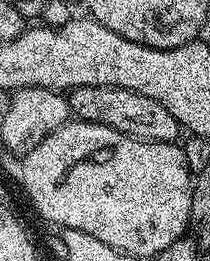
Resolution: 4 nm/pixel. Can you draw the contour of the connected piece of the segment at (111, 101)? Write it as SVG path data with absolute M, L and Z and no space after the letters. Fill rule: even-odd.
M84 85L69 93L70 111L75 119L84 122L102 124L114 128L134 139L146 142L173 142L181 135L180 123L170 115L156 100L129 89L114 88L108 85Z

